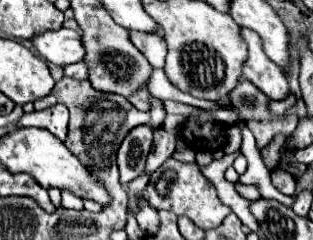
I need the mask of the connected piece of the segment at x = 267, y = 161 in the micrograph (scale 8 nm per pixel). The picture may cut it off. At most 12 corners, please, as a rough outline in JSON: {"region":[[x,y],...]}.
{"region":[[277,134],[261,148],[263,164],[269,170],[279,166],[286,137]]}

